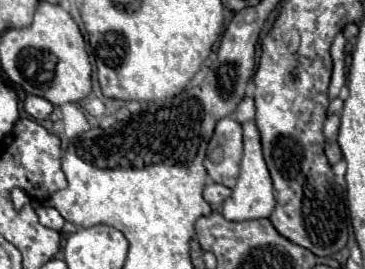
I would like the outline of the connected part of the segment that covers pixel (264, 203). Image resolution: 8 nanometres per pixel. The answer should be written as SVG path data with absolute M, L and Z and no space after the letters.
M254 122L244 124L244 158L238 182L232 190L232 196L224 200L222 214L226 220L240 222L240 220L254 220L254 218L268 218L276 206L274 194L272 194L272 180L270 172L266 168L266 162L262 158L262 144L260 144L260 132Z

